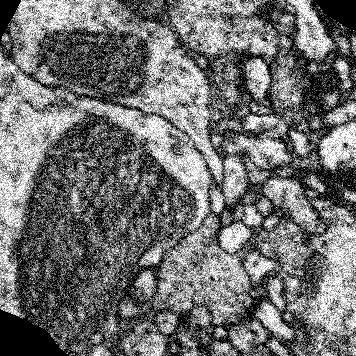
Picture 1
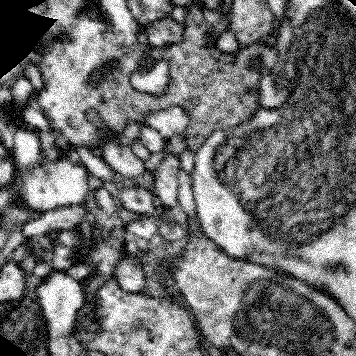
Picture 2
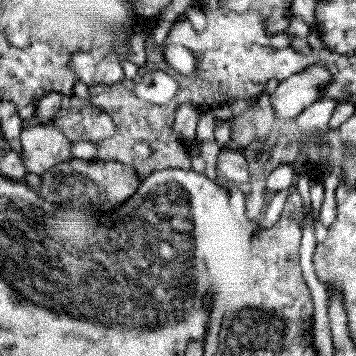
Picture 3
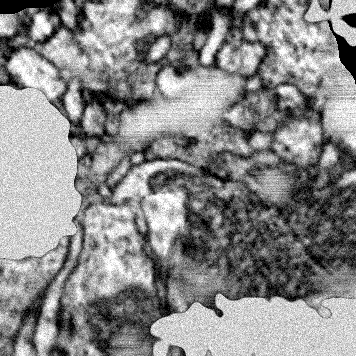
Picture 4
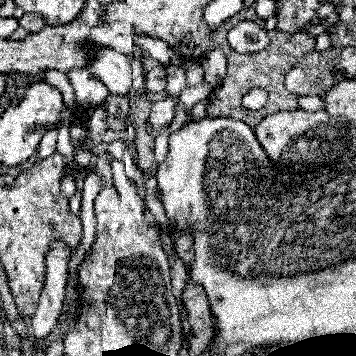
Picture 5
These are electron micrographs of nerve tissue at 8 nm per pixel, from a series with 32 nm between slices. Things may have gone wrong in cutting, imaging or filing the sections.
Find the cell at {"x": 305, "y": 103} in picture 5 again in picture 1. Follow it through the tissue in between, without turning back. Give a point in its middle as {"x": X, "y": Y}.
{"x": 168, "y": 320}

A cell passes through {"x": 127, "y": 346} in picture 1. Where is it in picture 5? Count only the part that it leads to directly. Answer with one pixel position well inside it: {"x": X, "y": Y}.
{"x": 355, "y": 100}

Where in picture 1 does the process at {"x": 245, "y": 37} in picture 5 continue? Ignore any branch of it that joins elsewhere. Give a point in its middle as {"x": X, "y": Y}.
{"x": 259, "y": 268}

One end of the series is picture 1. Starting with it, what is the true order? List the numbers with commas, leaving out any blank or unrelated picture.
1, 2, 4, 3, 5

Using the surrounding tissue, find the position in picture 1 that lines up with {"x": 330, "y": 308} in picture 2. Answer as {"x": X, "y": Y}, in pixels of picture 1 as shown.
{"x": 46, "y": 78}

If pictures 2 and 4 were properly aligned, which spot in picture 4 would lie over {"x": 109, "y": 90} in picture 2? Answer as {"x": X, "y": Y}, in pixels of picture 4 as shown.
{"x": 141, "y": 63}

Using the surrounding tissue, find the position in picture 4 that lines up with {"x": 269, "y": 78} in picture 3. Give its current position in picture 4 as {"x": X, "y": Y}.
{"x": 71, "y": 66}

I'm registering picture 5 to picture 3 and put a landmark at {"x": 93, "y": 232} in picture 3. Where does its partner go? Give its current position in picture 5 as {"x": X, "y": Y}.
{"x": 302, "y": 185}

